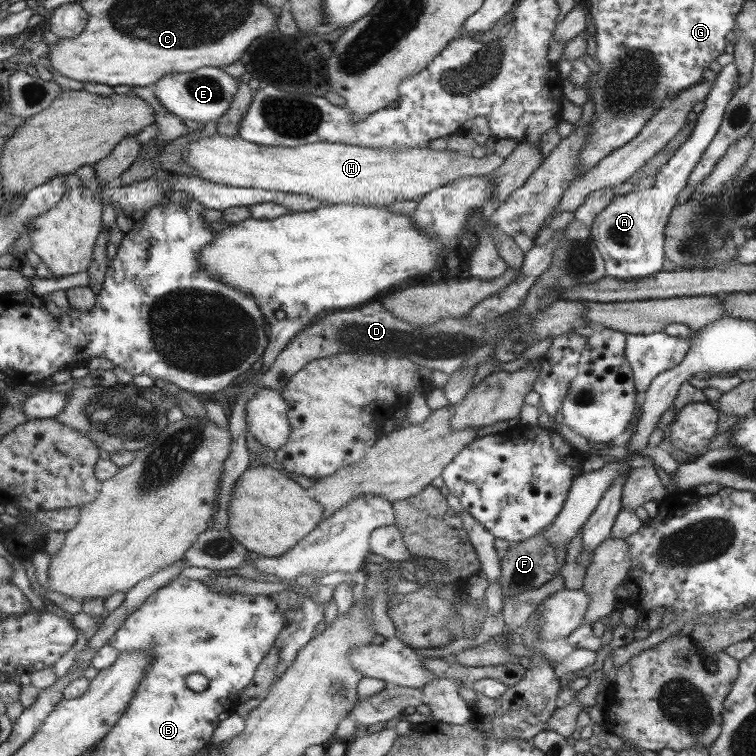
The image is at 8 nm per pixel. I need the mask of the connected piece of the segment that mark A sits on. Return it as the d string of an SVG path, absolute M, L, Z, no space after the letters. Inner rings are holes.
M734 63L722 67L716 75L710 93L704 99L704 109L692 134L676 149L654 178L654 187L648 191L632 191L624 196L615 196L612 203L598 214L591 229L596 249L605 263L607 276L618 281L638 281L663 271L665 261L665 227L677 205L680 192L686 187L688 176L700 162L704 150L718 132L726 107L734 96L734 82L738 78Z

